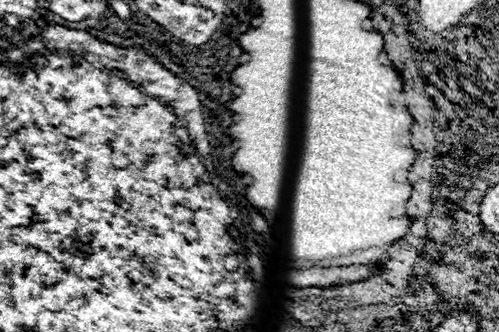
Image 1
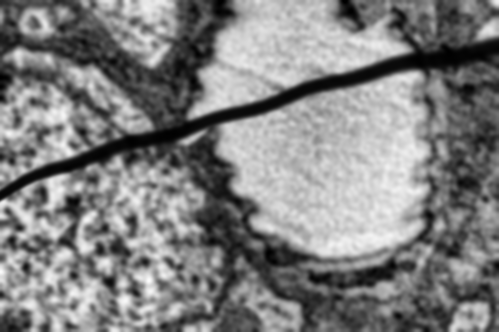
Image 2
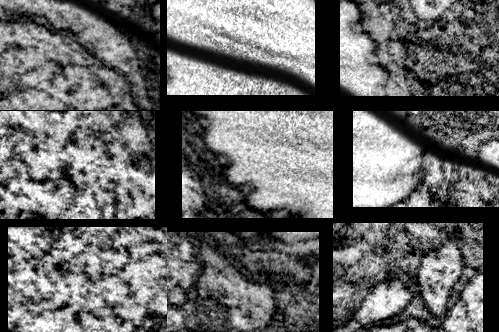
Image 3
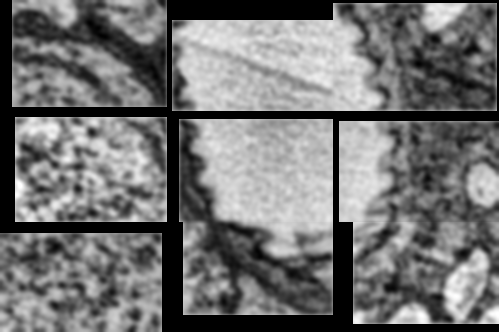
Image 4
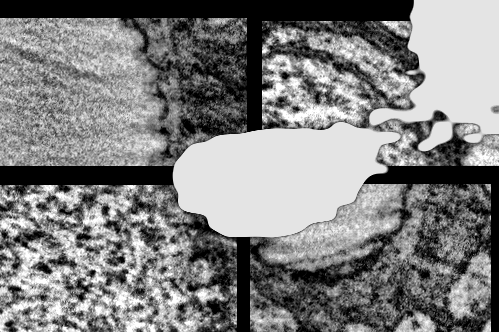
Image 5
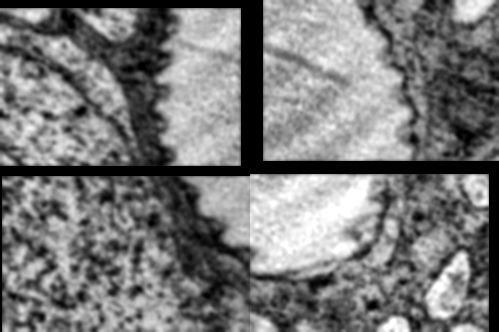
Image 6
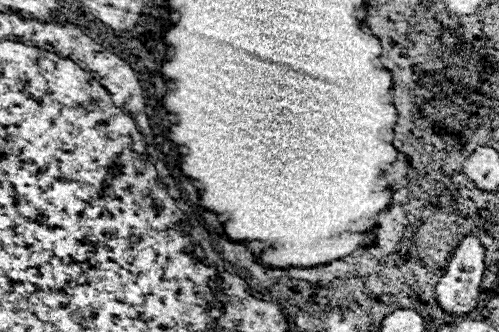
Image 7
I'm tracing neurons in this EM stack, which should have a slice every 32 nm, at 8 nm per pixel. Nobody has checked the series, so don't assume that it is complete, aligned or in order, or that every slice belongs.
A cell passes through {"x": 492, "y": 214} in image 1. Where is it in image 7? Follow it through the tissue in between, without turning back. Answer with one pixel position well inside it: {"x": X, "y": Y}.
{"x": 485, "y": 167}

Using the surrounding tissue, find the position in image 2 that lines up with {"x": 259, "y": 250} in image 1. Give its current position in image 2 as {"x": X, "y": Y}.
{"x": 223, "y": 237}

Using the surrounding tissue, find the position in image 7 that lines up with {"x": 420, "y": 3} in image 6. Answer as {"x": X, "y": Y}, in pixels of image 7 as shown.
{"x": 410, "y": 3}

